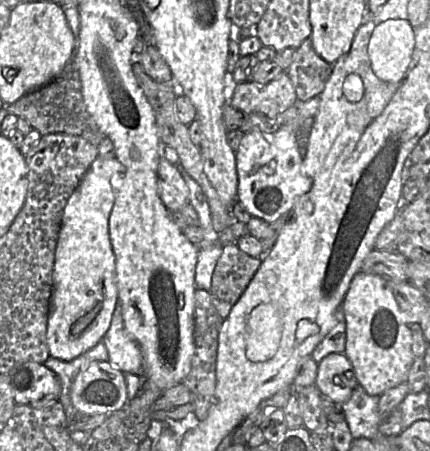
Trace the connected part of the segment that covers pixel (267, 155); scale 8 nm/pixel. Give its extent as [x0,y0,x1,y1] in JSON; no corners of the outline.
[236,129,311,223]

